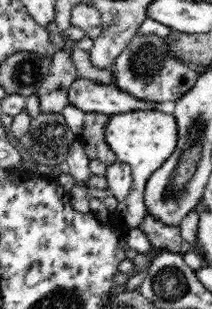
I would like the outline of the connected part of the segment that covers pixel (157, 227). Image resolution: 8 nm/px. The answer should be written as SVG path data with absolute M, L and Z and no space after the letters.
M147 213L140 222L139 231L142 231L142 234L150 240L154 248L167 249L167 252L180 254L183 238L179 227L163 225L162 222L150 216L150 213Z

